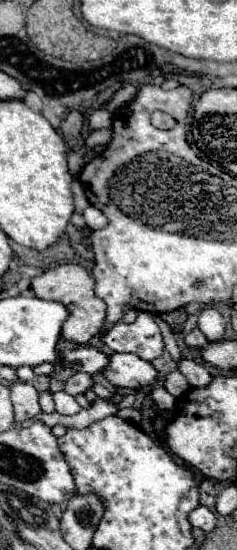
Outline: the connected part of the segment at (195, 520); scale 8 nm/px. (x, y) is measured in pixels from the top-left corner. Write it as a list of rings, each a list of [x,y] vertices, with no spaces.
[[[196,506],[190,514],[190,524],[196,528],[202,528],[204,532],[210,532],[216,526],[216,516],[206,506]]]

